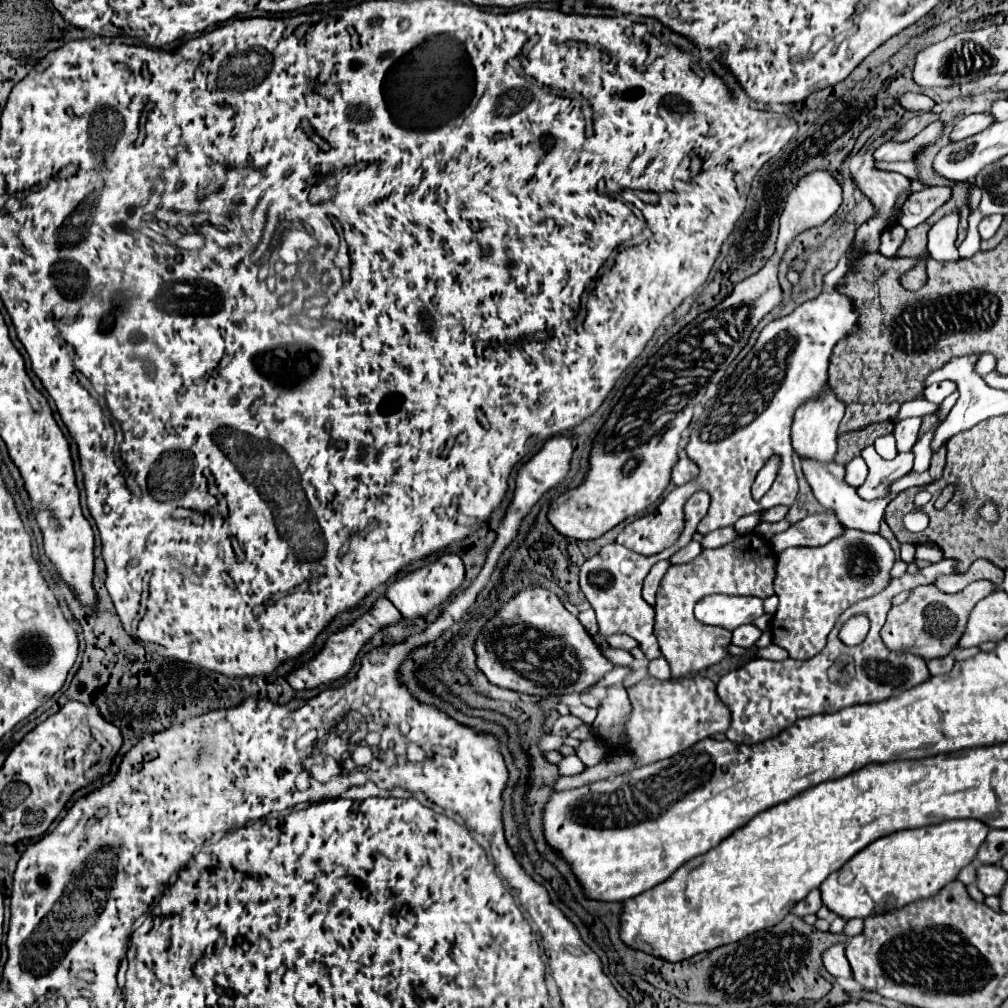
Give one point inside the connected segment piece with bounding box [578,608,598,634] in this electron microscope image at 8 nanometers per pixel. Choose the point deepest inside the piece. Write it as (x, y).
(588, 620)

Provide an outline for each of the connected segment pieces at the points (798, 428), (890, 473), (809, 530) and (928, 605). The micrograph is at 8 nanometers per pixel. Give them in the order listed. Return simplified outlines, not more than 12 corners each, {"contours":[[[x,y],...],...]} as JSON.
{"contours":[[[828,390],[796,410],[792,446],[834,462],[844,404]],[[862,450],[870,474],[858,488],[862,499],[888,496],[888,484],[912,470],[914,452],[894,460]],[[814,514],[774,534],[774,554],[824,546],[842,528],[834,514]],[[918,586],[890,608],[888,650],[954,654],[972,608],[996,586]]]}

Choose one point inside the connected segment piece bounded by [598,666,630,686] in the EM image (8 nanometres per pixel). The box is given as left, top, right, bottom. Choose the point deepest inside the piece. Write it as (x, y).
(618, 674)

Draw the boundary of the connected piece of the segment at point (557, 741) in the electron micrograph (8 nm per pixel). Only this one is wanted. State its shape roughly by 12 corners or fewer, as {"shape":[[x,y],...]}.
{"shape":[[546,734],[540,740],[544,752],[558,750],[564,744],[564,738],[556,734]]}

